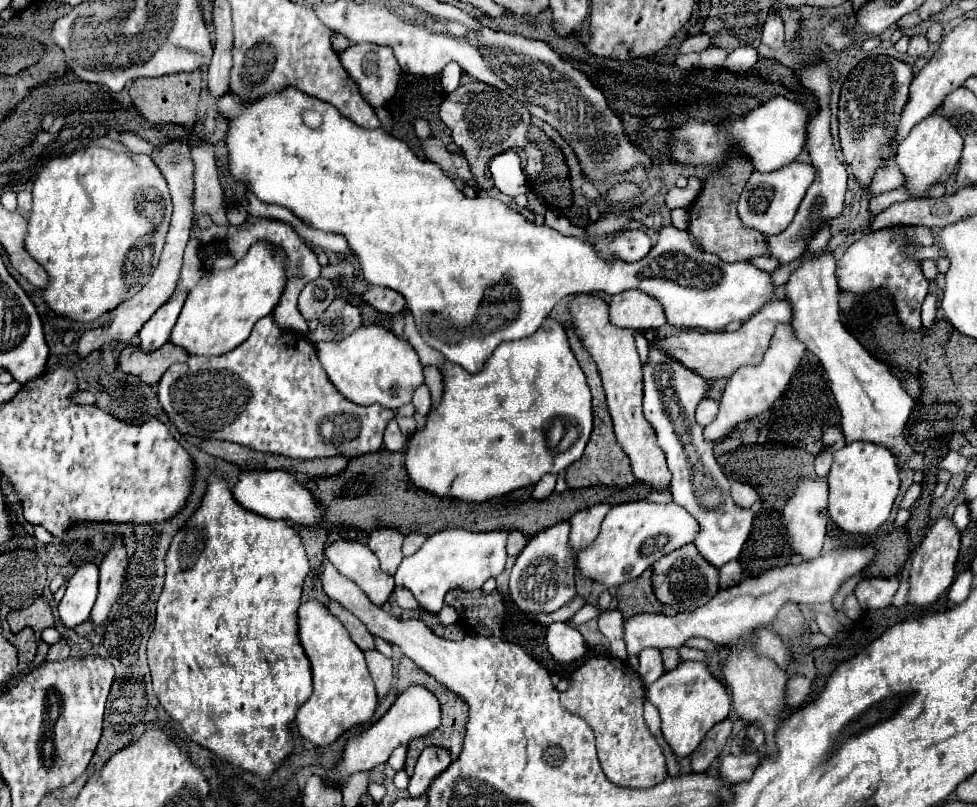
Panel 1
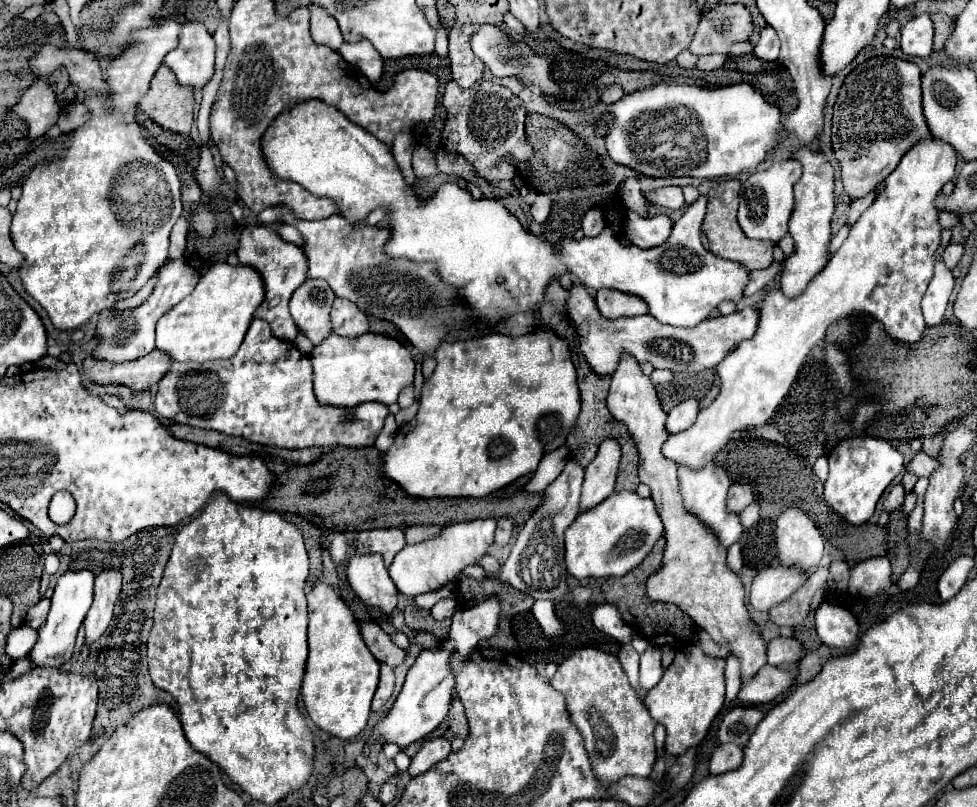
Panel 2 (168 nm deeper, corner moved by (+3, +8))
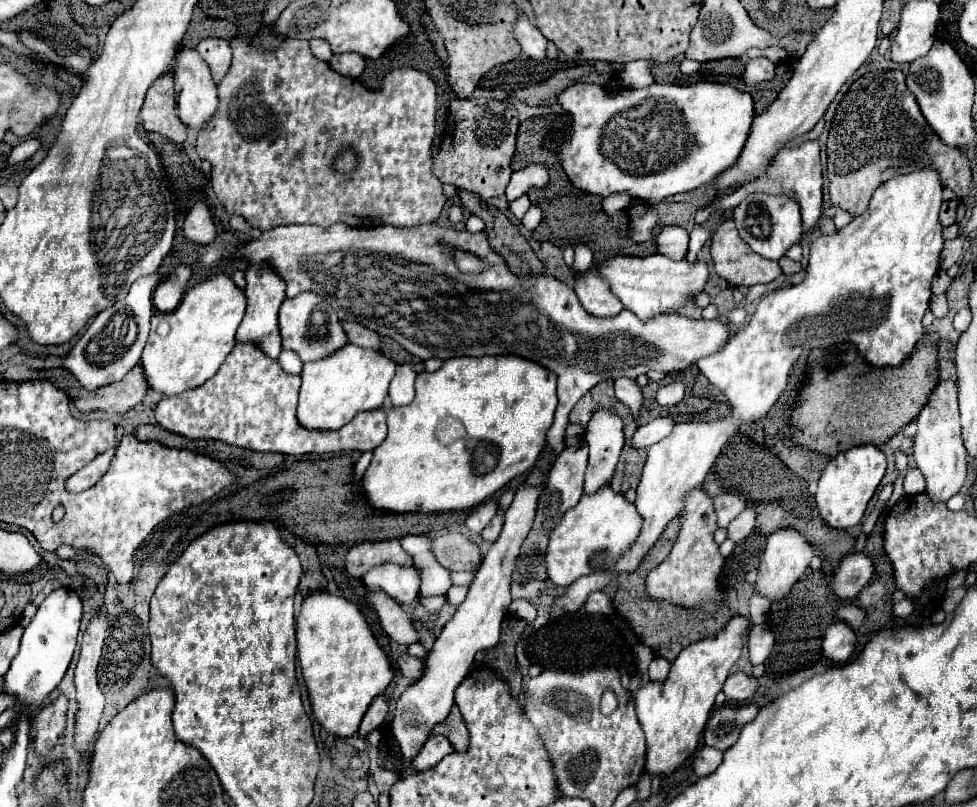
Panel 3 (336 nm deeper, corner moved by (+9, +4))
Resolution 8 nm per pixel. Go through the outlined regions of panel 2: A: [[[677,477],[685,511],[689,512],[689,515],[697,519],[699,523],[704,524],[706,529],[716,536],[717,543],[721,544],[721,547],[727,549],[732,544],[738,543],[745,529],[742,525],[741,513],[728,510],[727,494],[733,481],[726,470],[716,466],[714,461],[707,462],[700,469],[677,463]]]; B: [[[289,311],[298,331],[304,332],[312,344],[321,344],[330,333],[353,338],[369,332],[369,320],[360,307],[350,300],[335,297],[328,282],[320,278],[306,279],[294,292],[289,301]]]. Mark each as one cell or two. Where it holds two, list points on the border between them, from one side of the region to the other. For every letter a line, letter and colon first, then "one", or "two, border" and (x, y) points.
A: one
B: two, border (335, 297), (328, 311), (332, 332)

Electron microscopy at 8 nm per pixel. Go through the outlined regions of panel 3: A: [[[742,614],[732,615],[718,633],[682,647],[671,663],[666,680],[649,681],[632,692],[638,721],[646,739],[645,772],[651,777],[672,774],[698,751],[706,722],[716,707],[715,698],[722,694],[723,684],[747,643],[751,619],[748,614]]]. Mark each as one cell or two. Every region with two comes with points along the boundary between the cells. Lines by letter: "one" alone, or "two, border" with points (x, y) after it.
A: one

